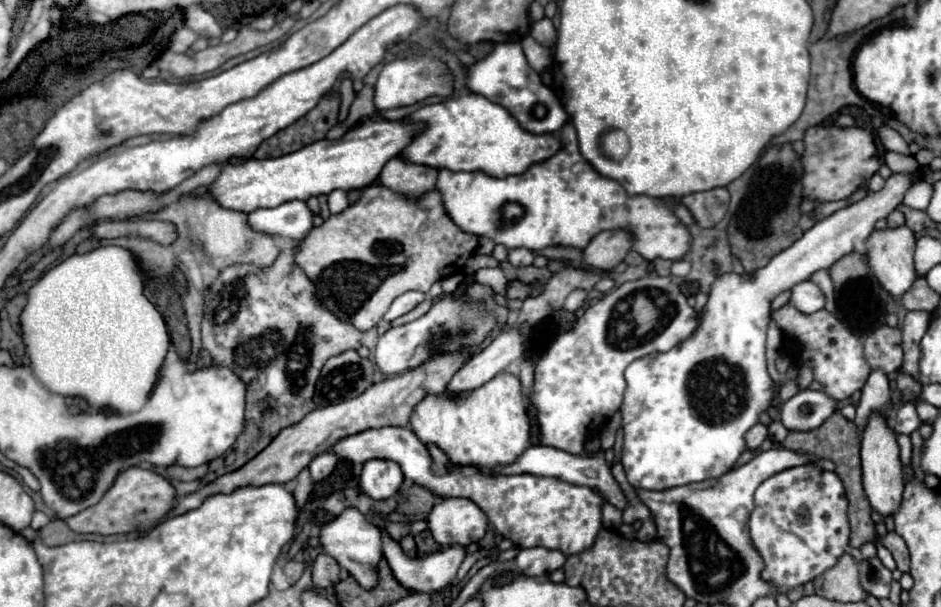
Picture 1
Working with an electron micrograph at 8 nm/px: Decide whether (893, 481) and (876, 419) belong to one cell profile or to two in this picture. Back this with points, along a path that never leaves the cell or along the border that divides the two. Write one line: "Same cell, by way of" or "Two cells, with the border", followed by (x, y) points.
Same cell, by way of (891, 450)

